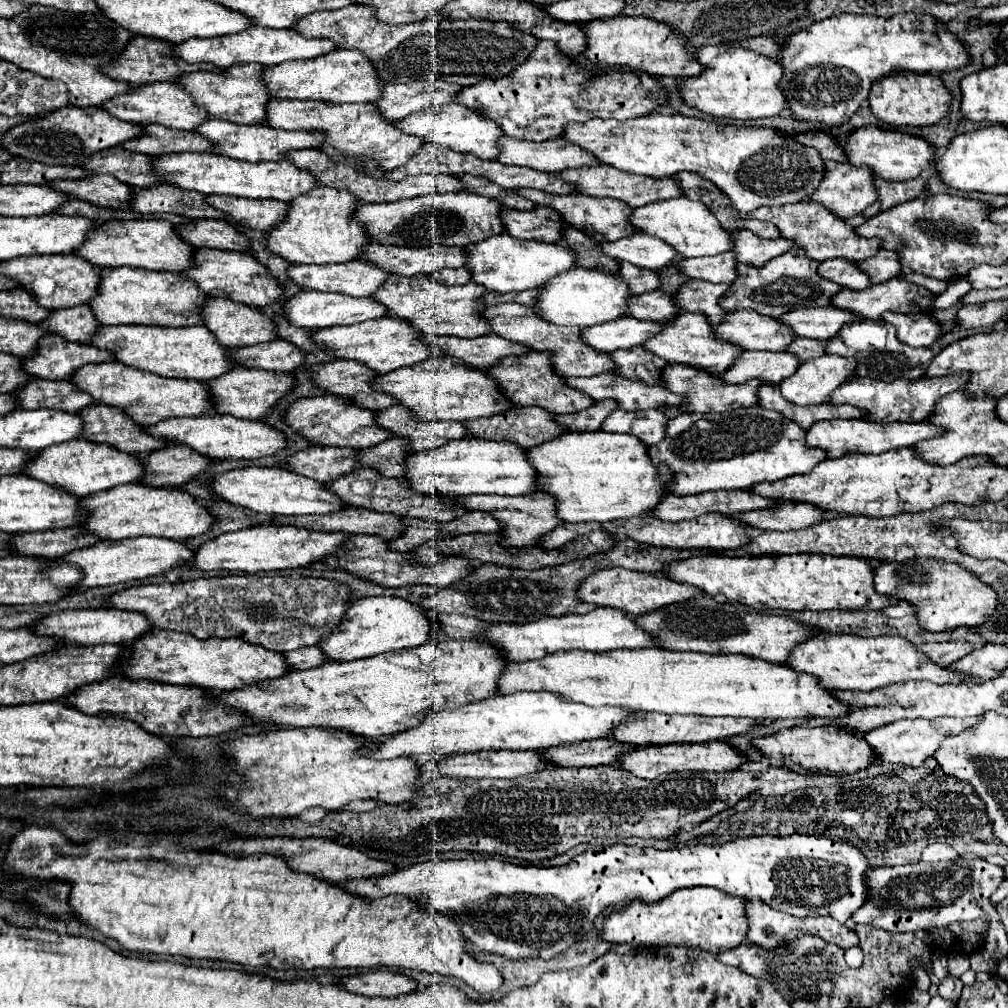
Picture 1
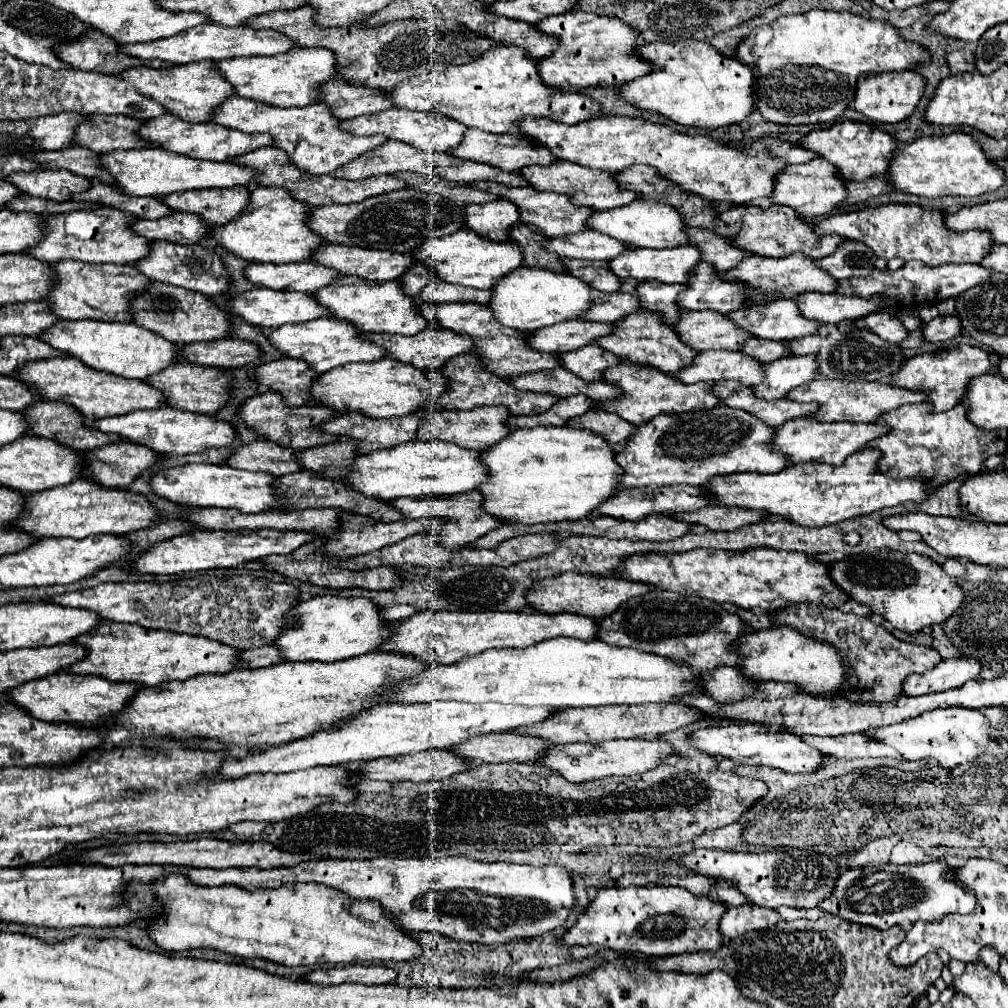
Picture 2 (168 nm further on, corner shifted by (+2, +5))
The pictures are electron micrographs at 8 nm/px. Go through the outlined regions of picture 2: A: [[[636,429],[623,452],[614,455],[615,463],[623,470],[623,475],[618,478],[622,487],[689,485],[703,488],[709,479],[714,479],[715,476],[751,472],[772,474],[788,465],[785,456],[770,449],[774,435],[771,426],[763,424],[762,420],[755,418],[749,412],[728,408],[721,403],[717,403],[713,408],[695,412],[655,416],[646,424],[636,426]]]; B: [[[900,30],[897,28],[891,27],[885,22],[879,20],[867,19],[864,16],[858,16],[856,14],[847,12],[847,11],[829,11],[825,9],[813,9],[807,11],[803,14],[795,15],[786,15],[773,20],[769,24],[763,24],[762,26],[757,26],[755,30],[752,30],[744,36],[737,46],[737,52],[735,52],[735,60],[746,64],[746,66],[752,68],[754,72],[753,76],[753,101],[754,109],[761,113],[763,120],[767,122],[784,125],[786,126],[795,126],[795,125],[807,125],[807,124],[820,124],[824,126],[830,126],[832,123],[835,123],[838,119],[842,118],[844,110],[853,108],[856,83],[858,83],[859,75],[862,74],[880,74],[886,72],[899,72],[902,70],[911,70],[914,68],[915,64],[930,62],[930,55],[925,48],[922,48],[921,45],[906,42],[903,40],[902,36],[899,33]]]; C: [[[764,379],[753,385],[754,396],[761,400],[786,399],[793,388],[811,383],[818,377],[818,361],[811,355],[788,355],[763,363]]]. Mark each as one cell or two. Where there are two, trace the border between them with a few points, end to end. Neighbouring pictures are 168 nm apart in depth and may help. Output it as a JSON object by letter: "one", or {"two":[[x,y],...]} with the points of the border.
{"A":"one","B":"one","C":"one"}

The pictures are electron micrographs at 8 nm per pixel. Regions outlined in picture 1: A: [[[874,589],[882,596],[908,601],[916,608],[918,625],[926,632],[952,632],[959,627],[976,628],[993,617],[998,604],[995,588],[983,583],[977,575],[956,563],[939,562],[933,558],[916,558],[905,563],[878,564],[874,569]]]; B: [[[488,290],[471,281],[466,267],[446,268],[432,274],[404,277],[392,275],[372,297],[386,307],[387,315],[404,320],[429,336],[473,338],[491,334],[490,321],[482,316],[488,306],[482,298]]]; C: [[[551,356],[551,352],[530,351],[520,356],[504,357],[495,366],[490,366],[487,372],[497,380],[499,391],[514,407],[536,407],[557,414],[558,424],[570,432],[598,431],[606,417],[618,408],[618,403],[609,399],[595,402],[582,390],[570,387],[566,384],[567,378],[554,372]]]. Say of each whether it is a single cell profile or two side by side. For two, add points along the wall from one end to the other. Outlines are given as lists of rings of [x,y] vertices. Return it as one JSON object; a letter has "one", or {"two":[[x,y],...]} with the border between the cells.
{"A":"one","B":{"two":[[432,274],[431,276],[440,284],[459,285],[470,281]]},"C":{"two":[[596,403],[573,412],[557,414]]}}

